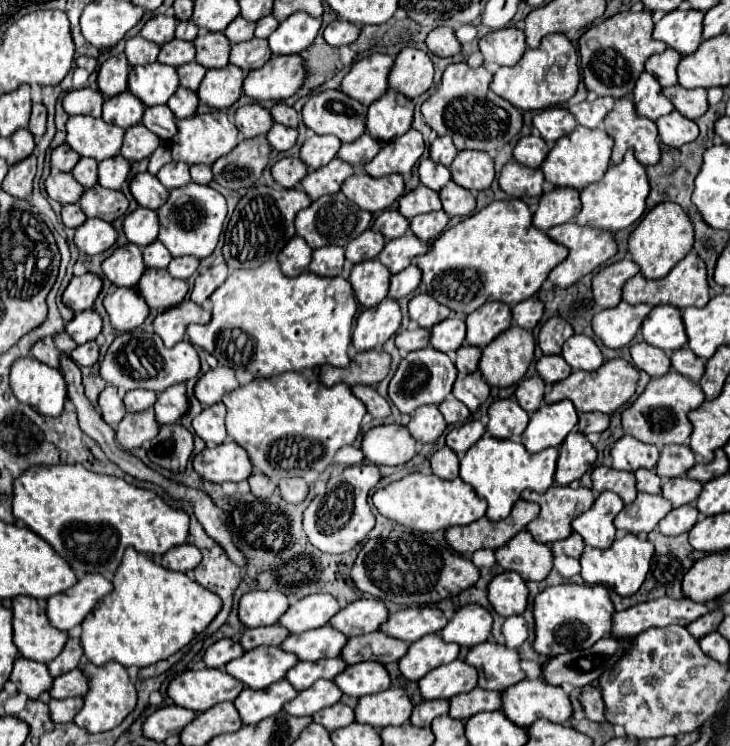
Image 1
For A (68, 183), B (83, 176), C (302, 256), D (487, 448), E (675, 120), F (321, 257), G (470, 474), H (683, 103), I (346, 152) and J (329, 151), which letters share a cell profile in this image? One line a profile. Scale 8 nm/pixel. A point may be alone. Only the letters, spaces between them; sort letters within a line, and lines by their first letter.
A
B
C
D G
E
F
H
I
J

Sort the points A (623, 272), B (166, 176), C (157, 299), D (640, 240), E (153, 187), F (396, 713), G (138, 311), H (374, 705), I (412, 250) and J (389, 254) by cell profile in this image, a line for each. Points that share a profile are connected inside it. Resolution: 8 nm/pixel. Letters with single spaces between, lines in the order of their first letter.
A
B
C
D
E
F H
G
I J

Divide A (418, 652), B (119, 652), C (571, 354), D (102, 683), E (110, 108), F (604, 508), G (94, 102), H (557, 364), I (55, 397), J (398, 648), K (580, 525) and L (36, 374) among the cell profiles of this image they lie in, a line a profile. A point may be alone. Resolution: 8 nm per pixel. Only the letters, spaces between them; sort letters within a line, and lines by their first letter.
A
B
C
D
E
F K
G
H
I L
J

